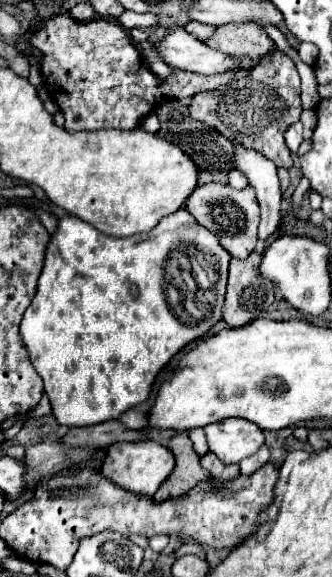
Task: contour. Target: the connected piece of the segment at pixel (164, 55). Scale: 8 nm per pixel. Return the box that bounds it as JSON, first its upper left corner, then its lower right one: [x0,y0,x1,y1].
[153,29,251,75]

